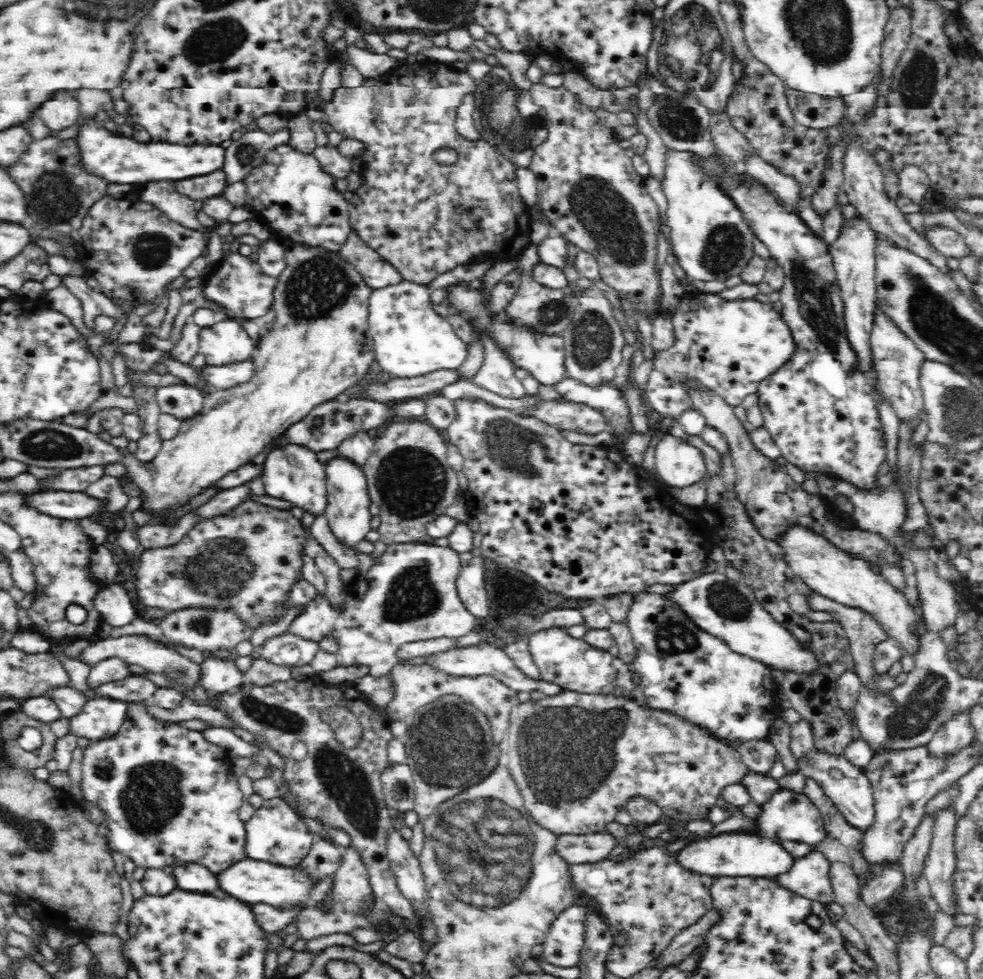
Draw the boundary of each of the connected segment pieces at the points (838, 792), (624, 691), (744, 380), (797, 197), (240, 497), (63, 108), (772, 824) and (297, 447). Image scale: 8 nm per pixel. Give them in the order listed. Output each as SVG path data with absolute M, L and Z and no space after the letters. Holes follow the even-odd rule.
M814 750L810 752L808 757L797 762L799 772L806 777L814 778L814 781L826 791L828 797L834 801L834 804L838 807L843 817L852 826L855 826L855 828L863 833L872 828L874 816L876 816L874 808L875 800L873 790L862 769L854 766L844 756L816 753Z
M545 628L534 631L528 638L530 652L545 681L552 681L564 690L592 691L592 693L612 693L632 698L634 682L627 664L608 651L598 650L582 639L574 638L563 628ZM617 672L617 681L616 680Z
M686 292L680 302L680 308L670 316L676 340L670 348L656 350L653 353L652 371L642 395L650 410L664 416L666 422L682 416L687 410L694 409L693 390L708 390L722 397L730 406L741 404L744 397L757 392L759 382L783 362L787 361L794 350L791 332L771 302L760 302L755 299L727 299L718 293Z
M758 155L746 162L743 171L754 175L756 179L768 186L768 189L774 192L790 211L793 210L814 234L823 238L824 216L810 205L810 198L802 197L804 192L794 177L785 175L772 163Z
M248 482L234 486L234 488L218 491L206 504L196 508L196 515L199 520L202 520L214 515L226 514L232 508L251 501L250 496L252 494L252 488L250 488Z
M58 90L50 100L42 102L42 116L52 130L68 129L82 116L80 102L70 90Z
M780 788L768 800L761 802L759 806L760 812L756 818L752 819L752 828L744 828L739 831L740 833L762 836L778 843L792 840L811 845L824 840L827 835L820 808L803 792Z
M284 439L277 445L272 445L265 454L266 458L264 458L264 466L260 476L266 495L314 514L314 516L324 515L326 504L328 504L326 499L326 464L318 460L316 453L302 443L284 441Z

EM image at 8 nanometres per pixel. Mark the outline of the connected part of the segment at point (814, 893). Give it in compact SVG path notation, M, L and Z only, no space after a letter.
M813 849L810 854L794 859L787 871L772 879L790 892L829 905L834 901L830 868L831 862L821 852Z

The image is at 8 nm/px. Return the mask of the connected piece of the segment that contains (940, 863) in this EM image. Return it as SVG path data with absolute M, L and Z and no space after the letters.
M953 806L936 811L934 836L932 836L932 844L926 856L923 872L940 912L947 914L952 921L958 920L958 916L962 914L954 891L953 879L956 866L954 814L956 809Z

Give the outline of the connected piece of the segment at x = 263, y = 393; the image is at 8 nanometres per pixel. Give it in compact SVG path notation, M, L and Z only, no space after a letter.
M288 246L286 268L278 276L278 286L274 289L274 310L278 316L274 320L274 330L262 338L260 352L254 356L258 358L256 376L250 382L226 390L207 390L202 410L192 418L181 421L178 434L162 441L160 450L150 462L140 462L126 450L121 464L128 470L129 480L140 491L140 509L152 516L147 525L174 522L174 510L213 487L226 474L250 463L268 444L284 434L291 424L306 416L314 405L336 399L340 393L358 384L366 372L376 366L368 322L371 289L363 283L354 266L340 258L337 252L328 252L316 246Z

